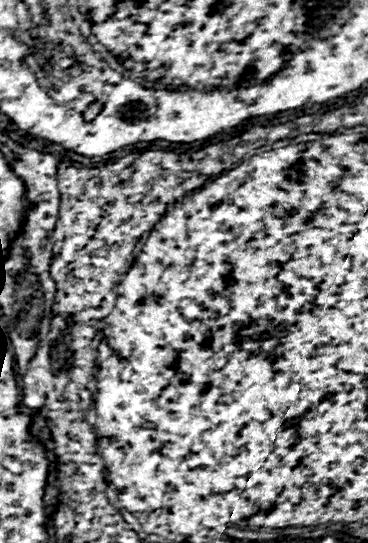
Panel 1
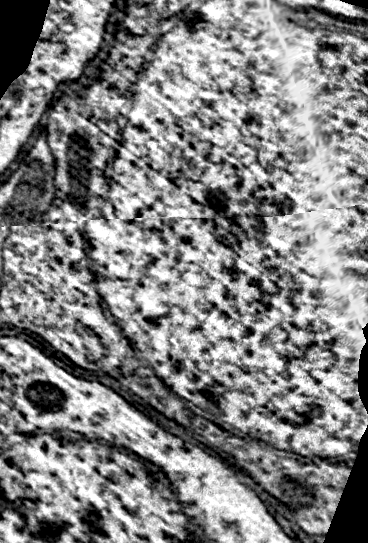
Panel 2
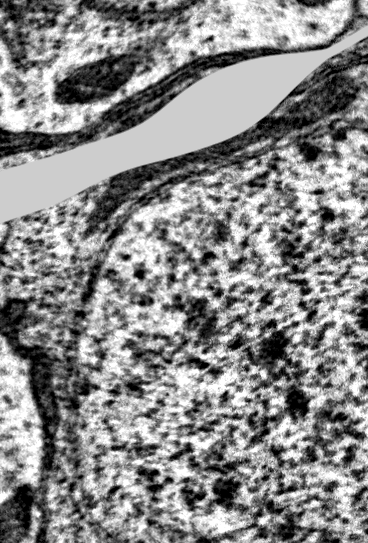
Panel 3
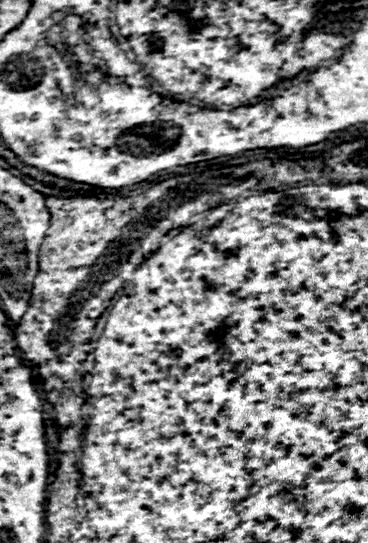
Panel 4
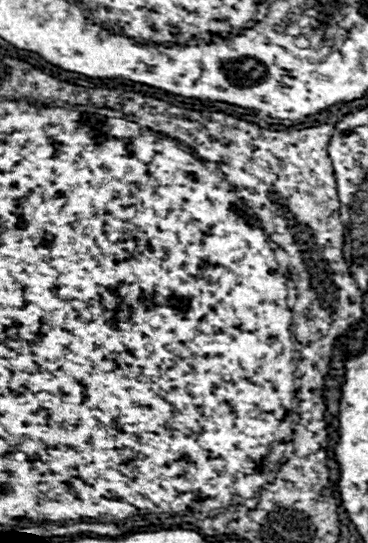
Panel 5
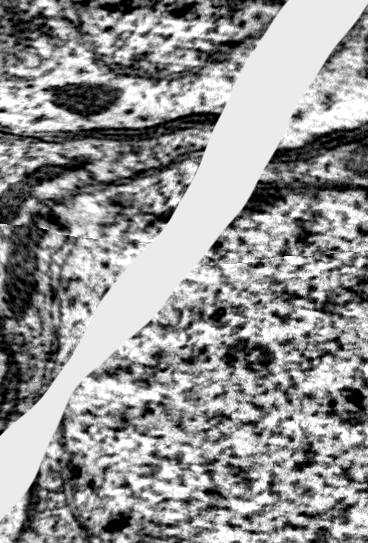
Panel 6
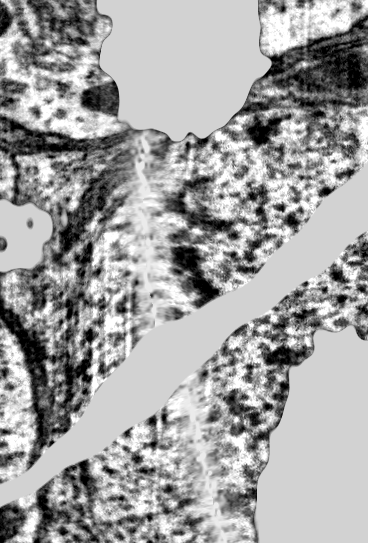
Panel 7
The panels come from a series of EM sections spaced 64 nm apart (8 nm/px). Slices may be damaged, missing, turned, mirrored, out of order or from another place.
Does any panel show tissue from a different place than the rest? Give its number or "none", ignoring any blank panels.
none

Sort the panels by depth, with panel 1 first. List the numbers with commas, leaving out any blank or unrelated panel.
1, 2, 5, 6, 4, 7, 3

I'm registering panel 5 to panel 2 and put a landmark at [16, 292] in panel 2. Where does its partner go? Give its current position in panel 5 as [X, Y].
[310, 161]

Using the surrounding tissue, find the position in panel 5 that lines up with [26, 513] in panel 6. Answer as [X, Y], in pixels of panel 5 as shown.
[331, 476]

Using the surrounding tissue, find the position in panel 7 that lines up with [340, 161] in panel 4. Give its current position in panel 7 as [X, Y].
[304, 81]

